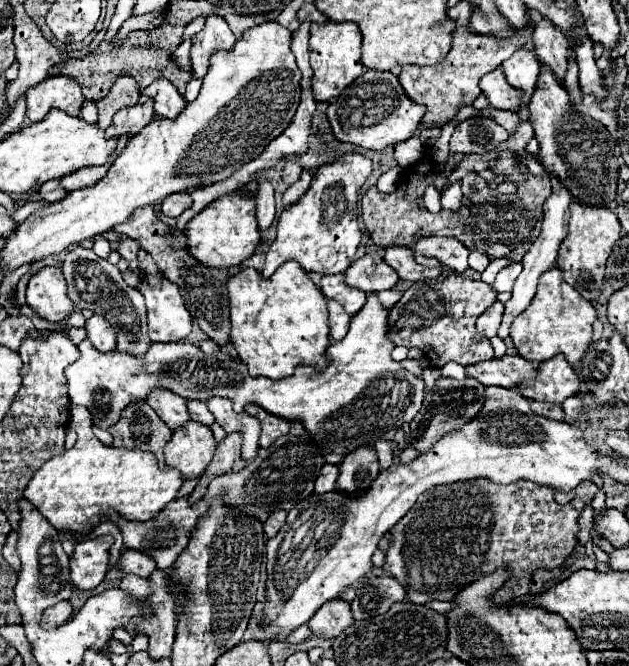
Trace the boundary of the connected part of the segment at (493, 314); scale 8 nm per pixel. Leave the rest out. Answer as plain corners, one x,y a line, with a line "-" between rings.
496,301
494,305
490,305
476,321
476,329
484,335
484,337
494,337
498,335
498,327
502,321
502,313
504,313
504,303

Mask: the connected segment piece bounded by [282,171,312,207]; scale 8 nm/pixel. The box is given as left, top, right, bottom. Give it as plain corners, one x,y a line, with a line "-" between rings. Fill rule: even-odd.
302,171
302,177
284,191
284,195
282,195
284,207
290,207
290,205
294,205
294,201
302,199
306,189
310,189
310,181
312,181
312,175
308,171

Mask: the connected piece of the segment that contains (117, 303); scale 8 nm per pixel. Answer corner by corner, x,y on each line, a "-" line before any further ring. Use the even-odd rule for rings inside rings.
72,247
62,263
62,273
68,283
68,297
80,309
90,309
96,315
106,317
112,327
118,331
118,351
126,351
130,355
144,355
150,347
150,337
146,333
146,309
144,297
138,289
132,289
124,283
120,269
110,265
106,259
100,259
92,249

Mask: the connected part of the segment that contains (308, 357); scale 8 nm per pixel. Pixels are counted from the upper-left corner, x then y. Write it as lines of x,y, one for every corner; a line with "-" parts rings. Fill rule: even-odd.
286,261
282,267
276,269
276,273
270,279
262,279
262,275
254,269
244,269
240,271
236,277
228,279
228,297
230,297
230,323
232,323
232,345
238,351
240,361
248,367
252,377
270,377
270,379
282,379
294,373
294,369
298,365
310,365
316,371
322,371
324,365
328,363
326,359
326,349
330,345
330,325
328,325
328,313
326,313
326,297
320,293
320,289
310,281
310,277
306,275
306,271
302,271
302,267
296,261

